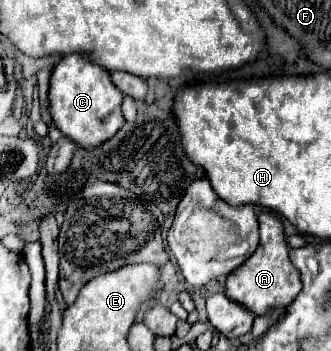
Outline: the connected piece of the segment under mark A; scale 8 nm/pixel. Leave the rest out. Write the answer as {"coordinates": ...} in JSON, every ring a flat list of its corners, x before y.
{"coordinates":[[261,213,259,235,261,239,259,239,257,251,241,267,237,267,237,271,233,271,227,277,227,285,225,285,225,295,235,303,247,307,255,315,263,315,271,307,285,309,301,291,299,271,289,259,289,243,287,243,281,219,271,213]]}

